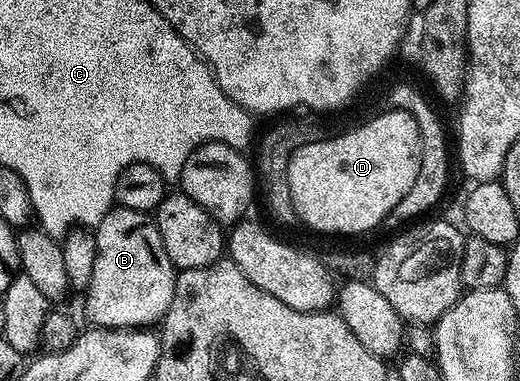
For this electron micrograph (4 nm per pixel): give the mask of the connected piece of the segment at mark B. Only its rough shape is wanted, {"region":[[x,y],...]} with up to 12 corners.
{"region":[[116,206],[95,225],[84,312],[144,330],[174,298],[155,219]]}

